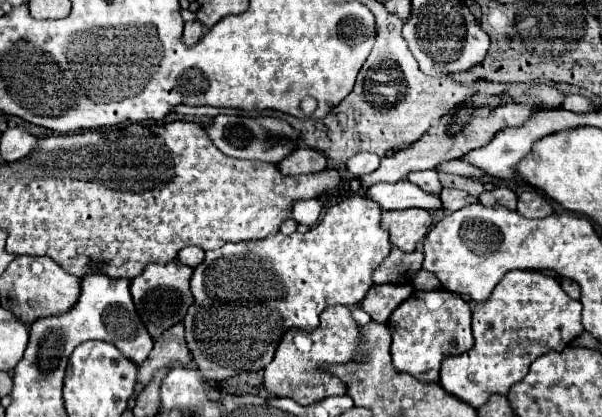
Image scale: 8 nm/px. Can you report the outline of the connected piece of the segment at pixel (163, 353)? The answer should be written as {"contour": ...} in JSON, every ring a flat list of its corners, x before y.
{"contour":[[177,323,171,329,167,329,161,337,155,339,153,353,147,357,147,361,143,361,137,367,137,383,135,383,135,389,133,389,135,395,145,389,145,385,151,381,151,377,159,369,173,367,177,363,187,365,187,361,189,361,189,349,185,345,183,333,185,333,183,323]]}

